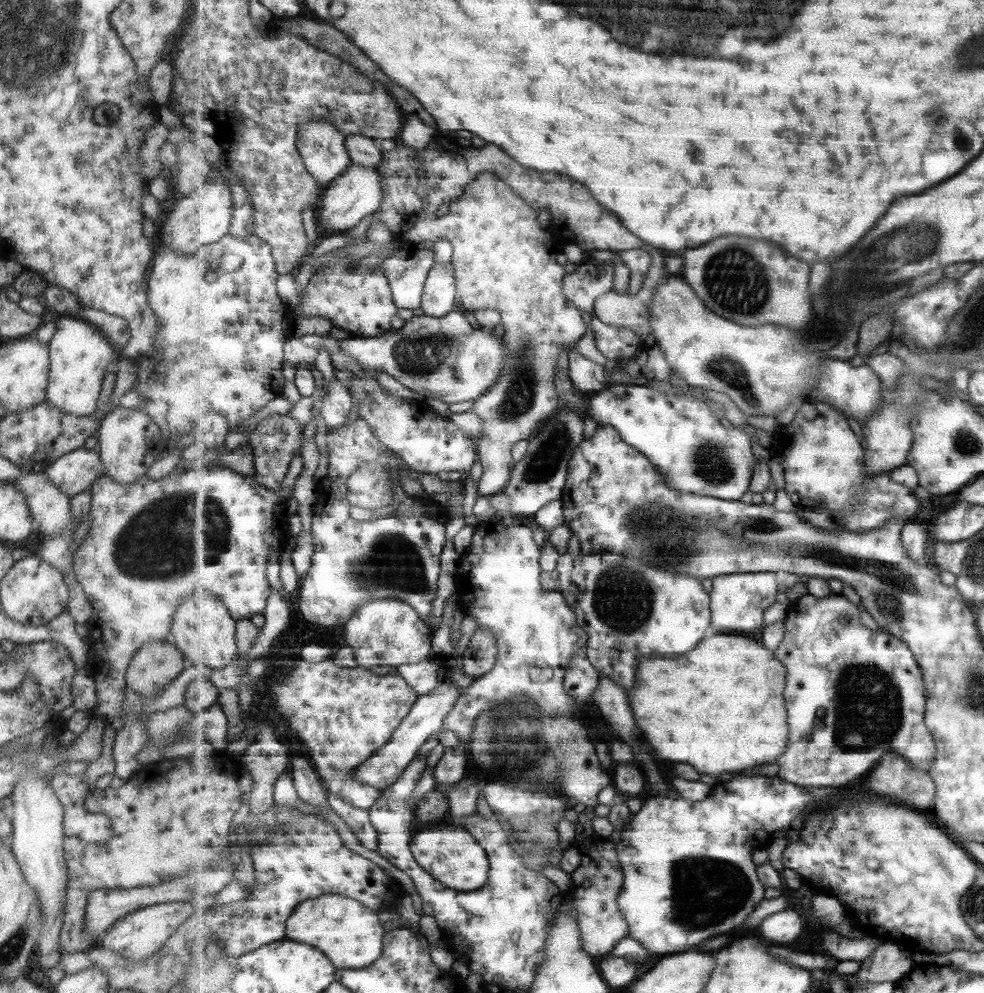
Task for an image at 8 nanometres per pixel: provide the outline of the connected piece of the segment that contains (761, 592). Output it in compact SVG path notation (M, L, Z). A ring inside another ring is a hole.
M777 572L733 573L713 578L713 587L710 592L712 598L712 628L715 628L721 634L745 634L749 638L759 638L759 642L761 642L765 627L763 616L765 616L765 610L769 606L779 602L780 580L782 580L782 574Z

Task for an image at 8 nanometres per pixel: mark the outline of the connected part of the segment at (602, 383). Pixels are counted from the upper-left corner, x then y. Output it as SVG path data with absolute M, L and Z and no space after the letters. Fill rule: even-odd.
M572 349L567 352L567 360L569 378L574 382L575 388L583 390L589 395L607 388L605 366L590 361Z

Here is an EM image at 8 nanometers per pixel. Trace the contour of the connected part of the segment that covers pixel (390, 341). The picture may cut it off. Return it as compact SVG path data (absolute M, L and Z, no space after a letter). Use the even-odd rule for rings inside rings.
M451 311L445 318L429 317L425 314L416 316L406 321L400 329L391 329L380 337L351 335L342 341L342 349L355 357L363 370L386 372L409 390L425 398L441 400L447 405L465 400L476 401L482 397L497 382L507 360L502 337L496 338L491 329L473 324L467 313L459 311Z

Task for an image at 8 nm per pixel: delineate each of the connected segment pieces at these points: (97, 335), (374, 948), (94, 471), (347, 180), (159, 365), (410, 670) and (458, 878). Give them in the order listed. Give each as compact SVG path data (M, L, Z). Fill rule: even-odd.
M59 318L55 321L53 336L47 341L48 385L44 400L60 411L75 416L96 414L97 398L106 366L119 355L116 346L85 319Z
M326 894L302 904L288 920L287 938L319 946L319 950L323 950L335 962L335 966L339 966L337 972L365 969L382 958L387 933L382 919L371 907L339 894Z
M79 447L56 458L43 472L55 488L71 498L87 490L103 469L97 449Z
M351 163L345 172L338 176L334 181L330 182L329 188L325 189L319 210L315 213L317 230L321 230L321 234L326 236L335 235L342 232L348 232L351 228L355 228L367 214L373 214L380 209L382 200L384 199L384 188L382 177L378 173L377 167L363 166L363 163Z
M229 233L221 241L213 245L208 245L205 251L199 249L191 251L189 254L174 251L162 244L157 249L157 252L153 254L151 257L151 270L149 270L149 276L147 276L146 295L149 308L155 313L158 327L151 348L141 357L137 358L137 362L135 362L136 371L133 389L139 393L140 407L137 409L150 417L164 437L173 438L189 433L190 421L195 420L199 415L205 418L208 412L218 412L227 418L233 440L242 435L247 436L247 433L242 431L245 422L255 412L259 412L261 408L265 408L271 400L275 400L275 398L281 396L281 390L283 390L283 384L285 384L285 376L283 376L285 352L283 352L283 348L285 348L287 339L293 337L293 334L295 334L293 325L297 316L279 296L277 290L279 276L276 262L272 255L271 245L255 234L249 239L243 239Z
M428 658L423 662L401 665L397 668L397 674L405 678L409 686L420 697L440 685L438 679L439 669L439 663L432 658Z
M459 826L453 828L435 828L435 830L423 830L412 838L411 848L415 860L435 879L439 878L445 886L453 890L471 892L482 889L490 880L490 858L486 850L475 842L476 838Z

